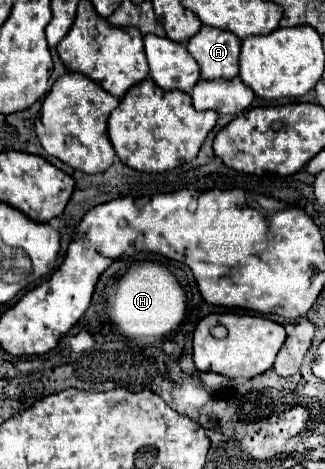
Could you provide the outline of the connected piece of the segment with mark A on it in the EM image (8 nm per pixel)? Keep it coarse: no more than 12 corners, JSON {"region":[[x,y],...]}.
{"region":[[203,26],[187,48],[203,80],[235,78],[241,40]]}

